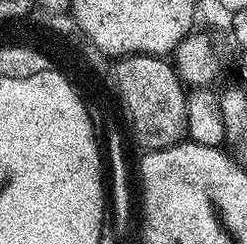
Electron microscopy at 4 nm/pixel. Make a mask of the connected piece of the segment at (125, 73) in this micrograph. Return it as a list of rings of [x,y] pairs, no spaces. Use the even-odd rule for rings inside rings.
[[[132,54],[116,59],[113,69],[117,86],[127,96],[125,120],[131,123],[140,149],[168,148],[180,143],[187,131],[187,92],[174,63],[162,56]]]

